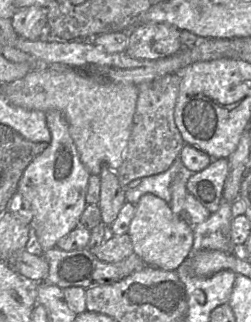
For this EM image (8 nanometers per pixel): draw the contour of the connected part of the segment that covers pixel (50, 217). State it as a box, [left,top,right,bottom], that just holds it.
[17,110,91,254]

